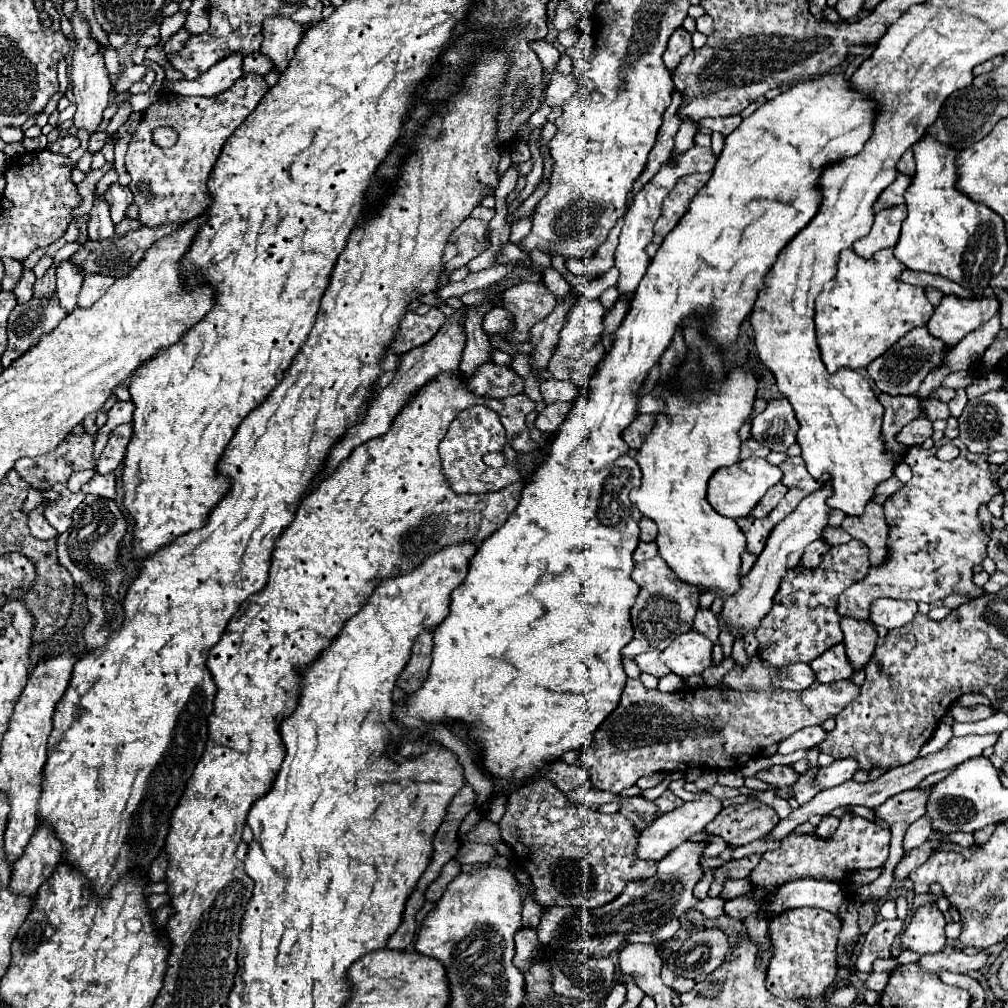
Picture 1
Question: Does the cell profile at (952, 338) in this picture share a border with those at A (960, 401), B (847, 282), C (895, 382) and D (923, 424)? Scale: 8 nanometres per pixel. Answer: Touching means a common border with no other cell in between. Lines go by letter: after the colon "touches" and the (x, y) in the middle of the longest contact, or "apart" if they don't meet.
A: apart
B: touches (930, 316)
C: touches (936, 337)
D: apart

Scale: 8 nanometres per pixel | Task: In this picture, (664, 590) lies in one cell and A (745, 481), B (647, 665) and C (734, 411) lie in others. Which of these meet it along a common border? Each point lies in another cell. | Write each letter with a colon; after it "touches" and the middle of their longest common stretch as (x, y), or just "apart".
A: apart
B: touches (647, 652)
C: touches (677, 575)

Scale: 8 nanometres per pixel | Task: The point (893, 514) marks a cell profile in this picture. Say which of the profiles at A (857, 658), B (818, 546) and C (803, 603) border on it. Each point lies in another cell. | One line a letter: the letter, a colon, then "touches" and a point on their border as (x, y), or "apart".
A: touches (854, 619)
B: apart
C: touches (846, 588)

